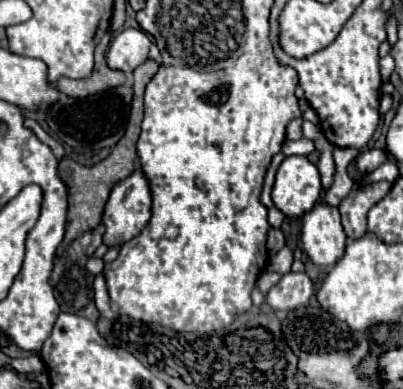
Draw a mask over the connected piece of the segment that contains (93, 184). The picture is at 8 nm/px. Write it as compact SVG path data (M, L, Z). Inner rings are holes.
M147 59L141 67L135 69L135 83L133 83L133 105L131 105L131 115L129 115L129 125L125 135L121 137L121 141L115 145L115 149L111 151L111 155L107 159L103 159L99 165L95 167L81 167L77 163L73 163L71 159L63 157L59 161L57 173L59 179L63 181L63 185L67 187L67 195L69 195L69 211L67 211L67 227L65 227L65 239L63 239L63 247L71 245L77 237L81 237L85 231L95 229L101 223L101 215L103 215L103 207L107 203L107 197L113 189L115 183L127 179L133 171L135 171L135 159L137 159L137 139L139 139L139 131L141 131L141 121L143 121L143 93L147 83L153 79L153 75L157 73L159 65L153 59Z

